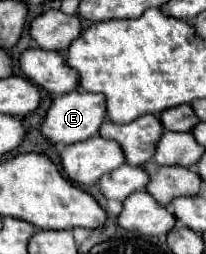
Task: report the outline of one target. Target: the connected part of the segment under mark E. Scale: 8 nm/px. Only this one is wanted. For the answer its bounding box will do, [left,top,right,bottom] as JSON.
[41,91,107,145]

